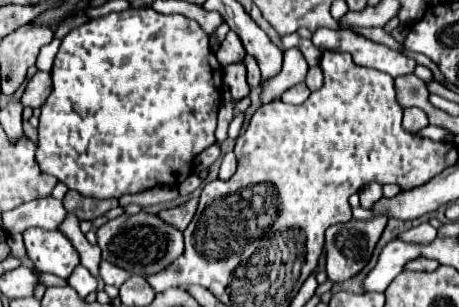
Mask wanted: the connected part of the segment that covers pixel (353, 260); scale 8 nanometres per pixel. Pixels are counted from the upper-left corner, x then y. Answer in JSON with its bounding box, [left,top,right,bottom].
[326,215,388,281]

